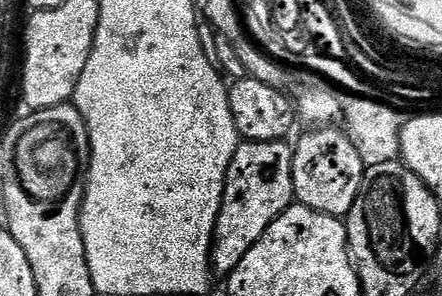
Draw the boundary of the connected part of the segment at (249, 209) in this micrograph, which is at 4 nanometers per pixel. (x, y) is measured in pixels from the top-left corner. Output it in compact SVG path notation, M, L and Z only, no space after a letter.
M286 140L276 142L239 143L236 154L228 166L226 189L220 206L218 221L214 227L214 243L210 249L210 262L215 273L229 277L240 258L256 246L256 242L272 226L281 212L295 203L292 182L293 147Z

